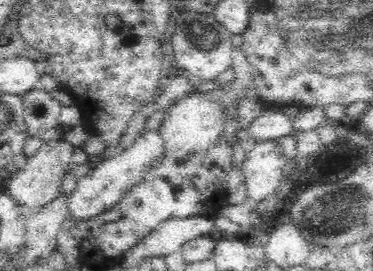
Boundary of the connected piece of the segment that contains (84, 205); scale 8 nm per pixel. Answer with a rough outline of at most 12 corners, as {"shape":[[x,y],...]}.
{"shape":[[153,123],[70,183],[70,215],[117,207],[165,161]]}

